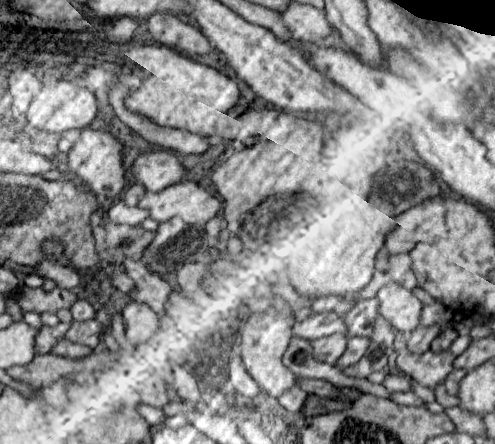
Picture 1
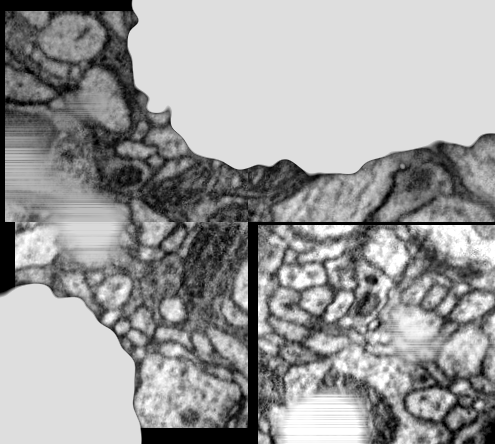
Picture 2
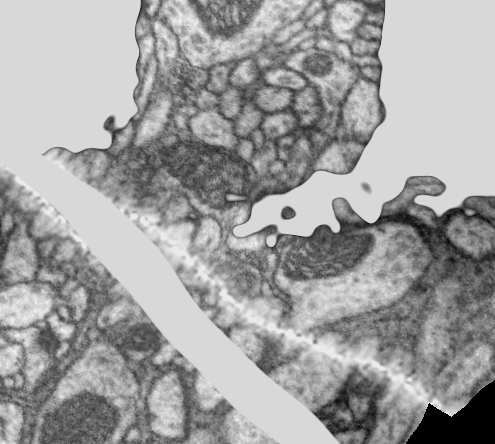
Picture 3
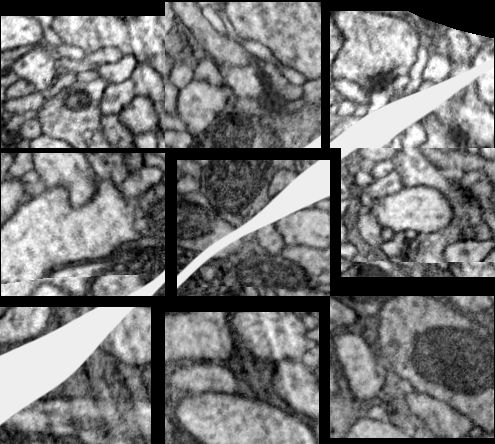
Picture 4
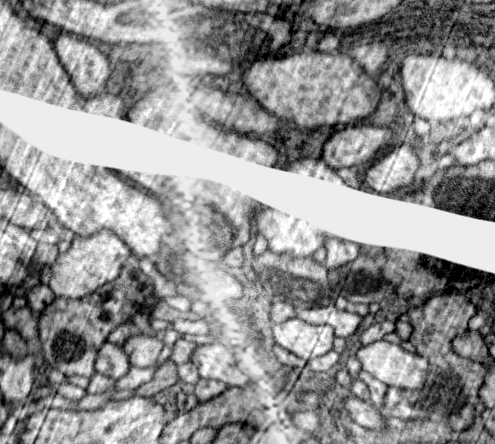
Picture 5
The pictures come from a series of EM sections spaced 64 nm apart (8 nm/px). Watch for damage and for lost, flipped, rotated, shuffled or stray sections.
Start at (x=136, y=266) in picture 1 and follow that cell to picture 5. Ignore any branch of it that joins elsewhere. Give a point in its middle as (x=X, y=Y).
(x=344, y=323)

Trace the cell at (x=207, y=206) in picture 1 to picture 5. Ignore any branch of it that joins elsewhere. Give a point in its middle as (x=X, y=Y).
(x=294, y=224)

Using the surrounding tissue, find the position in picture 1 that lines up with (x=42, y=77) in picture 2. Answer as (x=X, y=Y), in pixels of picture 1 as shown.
(x=28, y=147)

